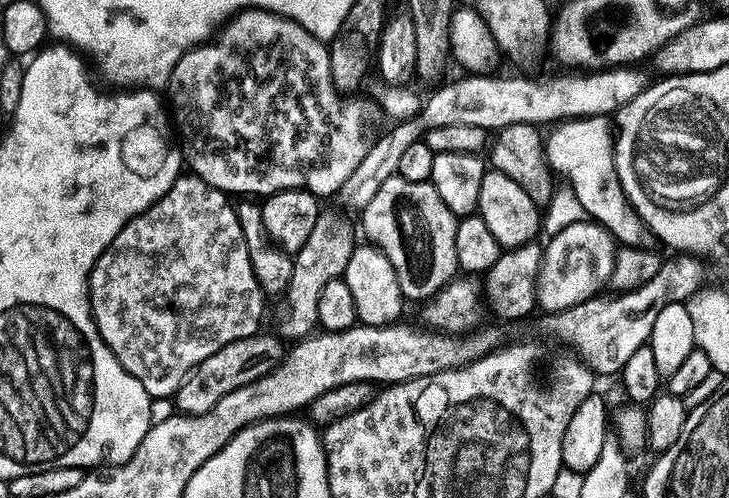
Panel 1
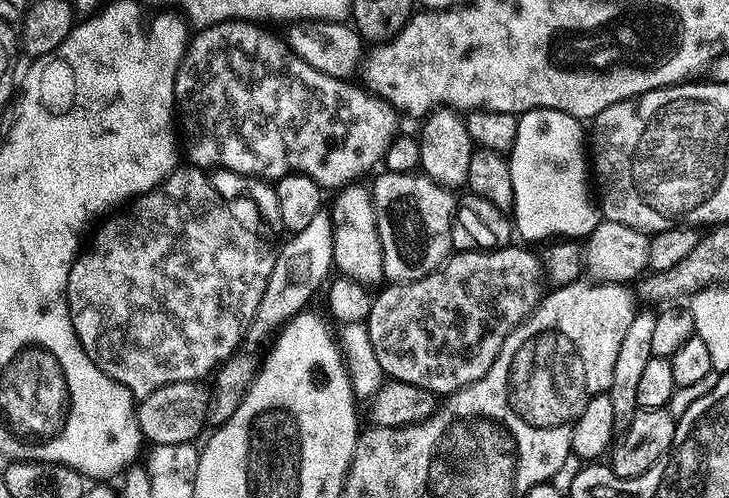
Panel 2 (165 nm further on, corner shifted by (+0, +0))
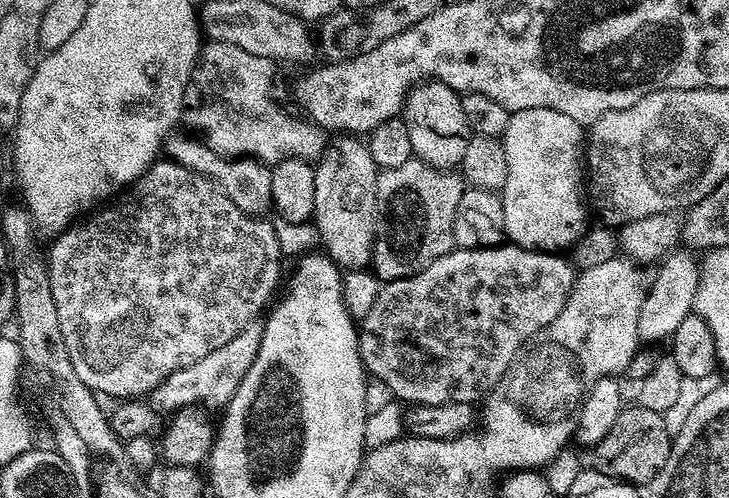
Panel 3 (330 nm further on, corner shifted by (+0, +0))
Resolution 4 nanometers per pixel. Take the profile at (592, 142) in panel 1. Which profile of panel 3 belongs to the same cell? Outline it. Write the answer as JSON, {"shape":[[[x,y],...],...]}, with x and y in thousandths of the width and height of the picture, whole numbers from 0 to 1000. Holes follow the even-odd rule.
{"shape":[[[734,217],[698,231],[689,287],[697,335],[694,373],[689,382],[695,480],[733,506],[763,510],[771,502],[767,498],[783,500],[801,476],[809,450],[798,384],[804,361],[798,335],[802,259],[778,229]]]}

